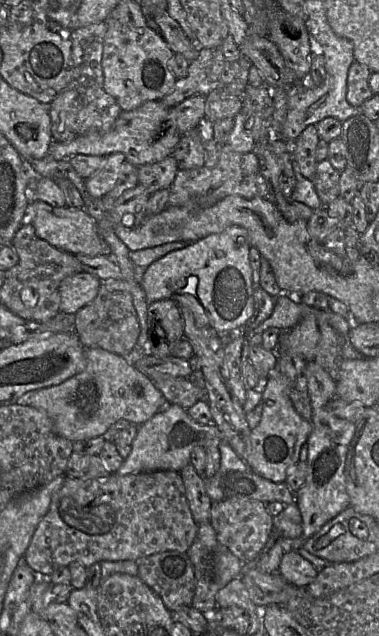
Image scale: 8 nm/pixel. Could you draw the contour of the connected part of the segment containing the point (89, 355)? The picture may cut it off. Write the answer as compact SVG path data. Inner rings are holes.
M85 348L84 369L64 382L25 393L17 403L44 410L53 421L54 432L72 442L102 436L117 420L124 419L132 425L141 425L149 420L167 399L153 381L128 363L122 356L101 348Z

